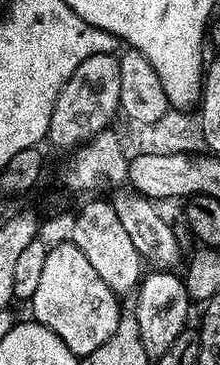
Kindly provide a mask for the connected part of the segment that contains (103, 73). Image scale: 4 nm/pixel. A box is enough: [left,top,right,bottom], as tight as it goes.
[47,53,120,152]

